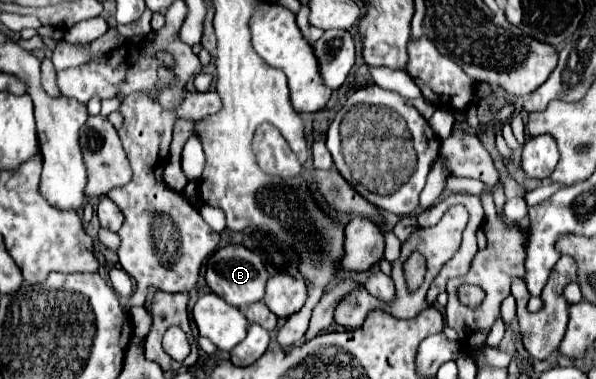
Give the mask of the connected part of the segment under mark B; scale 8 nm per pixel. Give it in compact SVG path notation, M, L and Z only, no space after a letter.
M227 245L223 249L217 249L209 257L209 261L205 265L205 281L215 295L219 295L227 303L241 309L241 307L247 307L249 303L263 299L263 291L265 291L265 283L267 283L267 271L263 267L261 257L255 255L253 251L245 249L243 245Z

